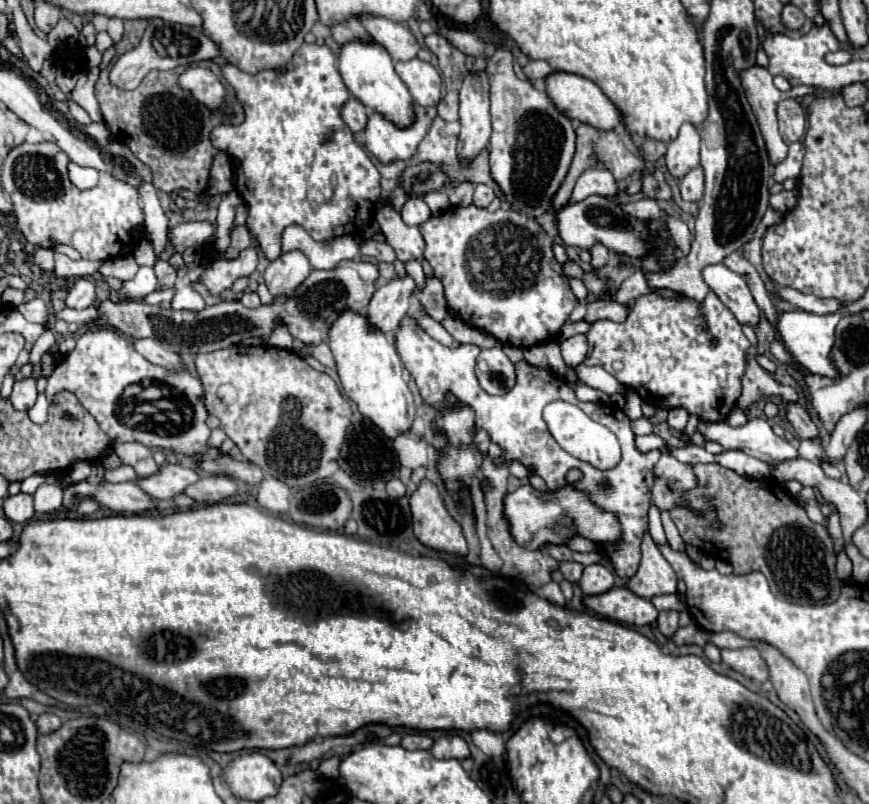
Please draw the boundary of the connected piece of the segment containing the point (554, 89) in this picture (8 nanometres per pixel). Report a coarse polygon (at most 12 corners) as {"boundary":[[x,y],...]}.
{"boundary":[[554,73],[546,91],[570,119],[600,131],[622,125],[622,111],[596,83]]}

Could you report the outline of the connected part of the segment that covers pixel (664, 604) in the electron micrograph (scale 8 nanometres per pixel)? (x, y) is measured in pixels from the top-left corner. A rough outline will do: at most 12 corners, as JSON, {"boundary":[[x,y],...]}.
{"boundary":[[676,595],[652,597],[656,609],[682,611],[684,599]]}

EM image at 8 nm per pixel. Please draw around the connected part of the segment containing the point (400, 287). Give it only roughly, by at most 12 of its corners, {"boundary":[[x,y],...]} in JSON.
{"boundary":[[412,275],[380,285],[366,311],[384,333],[408,313]]}

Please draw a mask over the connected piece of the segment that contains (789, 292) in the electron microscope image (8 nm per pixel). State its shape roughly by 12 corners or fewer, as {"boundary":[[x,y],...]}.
{"boundary":[[780,289],[780,297],[802,311],[830,315],[844,307],[838,299]]}

